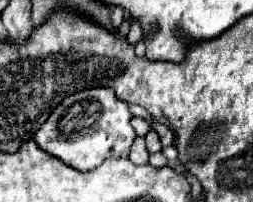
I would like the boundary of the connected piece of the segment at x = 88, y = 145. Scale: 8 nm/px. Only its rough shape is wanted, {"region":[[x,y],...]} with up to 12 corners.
{"region":[[109,88],[65,98],[35,142],[87,172],[129,156],[131,112]]}

